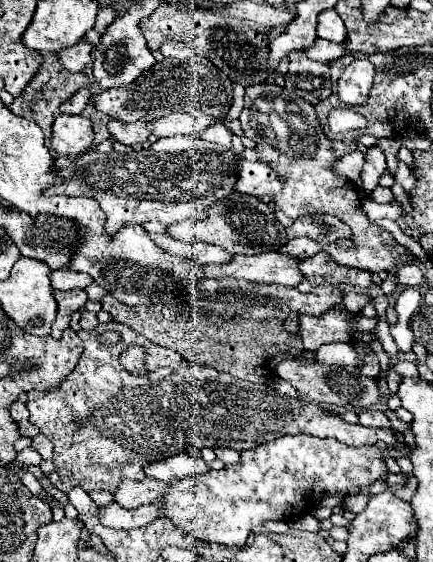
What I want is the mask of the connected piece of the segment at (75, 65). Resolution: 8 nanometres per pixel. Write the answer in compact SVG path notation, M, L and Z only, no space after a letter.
M79 41L73 47L65 47L57 53L61 65L65 65L65 69L69 69L71 73L81 71L89 61L91 61L91 45L85 41Z

